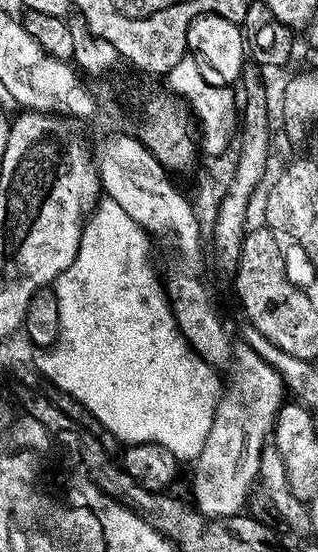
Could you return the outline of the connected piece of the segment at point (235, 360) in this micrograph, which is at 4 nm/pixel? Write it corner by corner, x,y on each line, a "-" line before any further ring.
241,343
232,348
232,359
229,363
232,368
229,377
229,391
224,394
216,409
216,417
210,428
209,437
205,439
205,447
194,462
195,468
195,498
194,504
200,513
208,519
222,519
233,517
244,512
247,505
247,496
251,488
260,480
259,464
262,453
269,441
269,434
275,424
275,417
285,404
286,386
280,373
268,365
250,347

